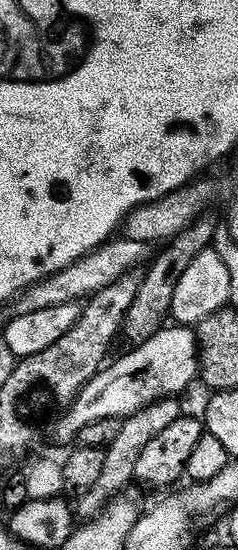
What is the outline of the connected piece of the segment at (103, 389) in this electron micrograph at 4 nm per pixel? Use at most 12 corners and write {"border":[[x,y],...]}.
{"border":[[163,326],[83,385],[58,439],[181,396],[199,378],[195,332]]}

